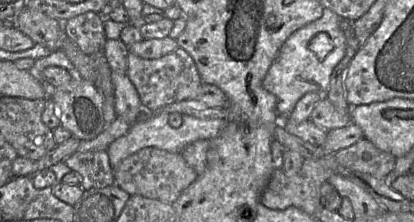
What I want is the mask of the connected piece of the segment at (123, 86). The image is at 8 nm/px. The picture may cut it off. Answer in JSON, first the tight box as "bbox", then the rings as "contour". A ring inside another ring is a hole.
{"bbox":[112,71,142,124],"contour":[[[112,71],[116,116],[123,118],[130,124],[138,121],[142,103],[138,92],[126,74]]]}

